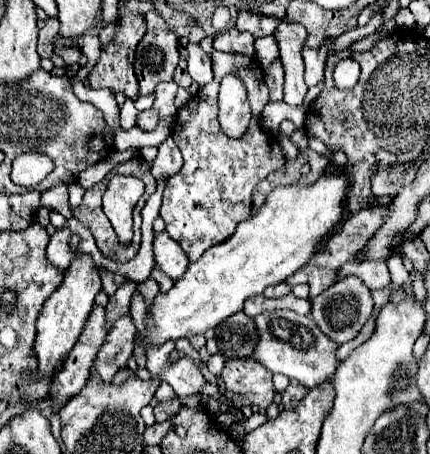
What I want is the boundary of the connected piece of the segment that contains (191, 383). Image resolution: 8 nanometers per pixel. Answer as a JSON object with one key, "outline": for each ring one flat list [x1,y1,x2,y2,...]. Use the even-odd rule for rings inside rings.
{"outline":[[168,341,162,348,154,348,150,356,146,356,146,368,152,376,158,376,162,382,168,382,178,398,198,394,206,384,200,368,190,358,170,360,170,352,175,349,175,343]]}

